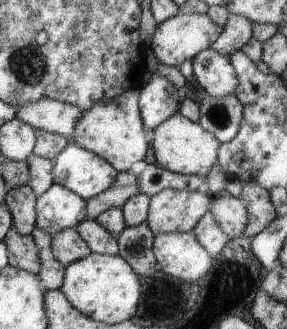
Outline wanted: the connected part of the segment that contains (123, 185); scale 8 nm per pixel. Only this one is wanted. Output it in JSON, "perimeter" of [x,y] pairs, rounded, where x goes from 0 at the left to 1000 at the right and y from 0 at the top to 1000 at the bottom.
{"perimeter":[[[456,517],[415,523],[411,541],[383,571],[300,611],[303,663],[331,666],[355,641],[380,632],[425,632],[443,608],[488,584],[484,535]]]}

